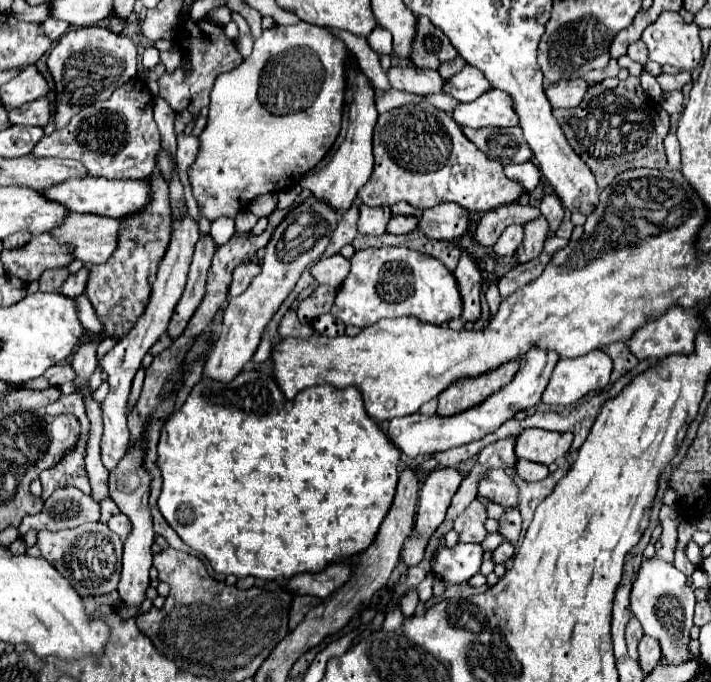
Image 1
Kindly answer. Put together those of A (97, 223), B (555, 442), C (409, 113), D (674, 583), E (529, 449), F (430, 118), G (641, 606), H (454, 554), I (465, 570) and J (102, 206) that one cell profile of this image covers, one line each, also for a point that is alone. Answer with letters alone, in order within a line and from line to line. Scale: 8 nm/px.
A
B E
C F
D G
H I
J

